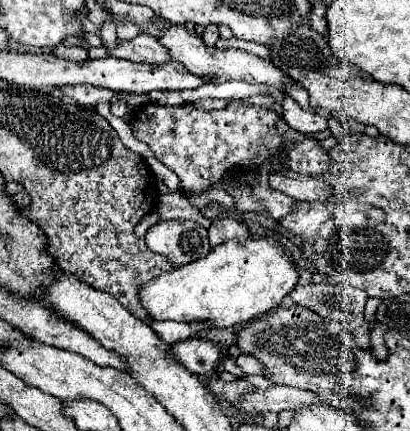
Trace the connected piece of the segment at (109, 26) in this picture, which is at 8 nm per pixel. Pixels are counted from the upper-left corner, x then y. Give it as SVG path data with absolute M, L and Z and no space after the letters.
M106 21L102 27L100 27L100 39L104 41L104 43L108 43L108 45L112 45L114 47L114 43L116 43L116 23L112 23L112 21Z

